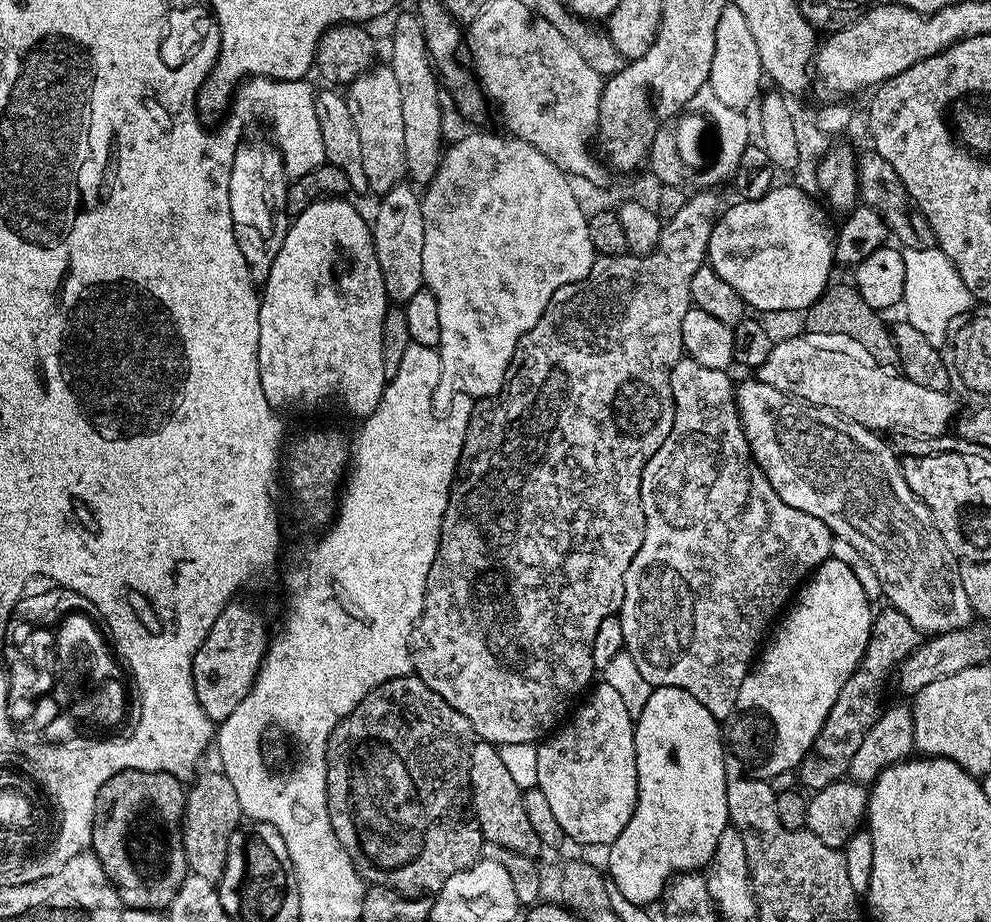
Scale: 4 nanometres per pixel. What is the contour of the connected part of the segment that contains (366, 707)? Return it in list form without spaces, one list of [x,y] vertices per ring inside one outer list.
[[[415,674],[399,676],[398,678],[385,679],[330,734],[328,739],[328,773],[326,774],[326,798],[328,799],[328,813],[330,814],[330,826],[342,842],[346,854],[354,862],[358,874],[369,885],[381,884],[387,888],[393,888],[404,896],[423,896],[439,893],[440,888],[454,874],[466,870],[471,864],[481,859],[480,847],[485,847],[486,841],[480,833],[480,823],[476,821],[476,814],[472,806],[472,783],[470,782],[470,762],[472,751],[477,742],[477,734],[472,729],[472,724],[466,718],[466,714],[458,714],[442,694],[434,694],[426,682],[422,682]]]

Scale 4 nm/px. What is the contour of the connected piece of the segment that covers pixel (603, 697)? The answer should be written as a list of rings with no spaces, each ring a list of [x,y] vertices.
[[[600,682],[591,689],[591,692],[587,699],[571,713],[572,724],[565,723],[557,727],[551,735],[539,741],[536,749],[538,754],[536,787],[542,790],[542,794],[546,794],[554,818],[558,818],[558,826],[562,826],[564,835],[569,841],[577,840],[580,844],[610,846],[618,838],[618,834],[626,830],[626,822],[630,822],[636,809],[638,794],[636,730],[630,710],[626,710],[622,697],[611,686]]]

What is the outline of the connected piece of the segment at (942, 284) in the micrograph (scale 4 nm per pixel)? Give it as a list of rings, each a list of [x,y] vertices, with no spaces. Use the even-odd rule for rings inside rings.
[[[938,246],[904,248],[903,254],[906,282],[902,309],[904,308],[905,314],[908,315],[905,316],[906,323],[914,326],[914,330],[922,330],[922,334],[926,334],[930,343],[937,346],[943,345],[942,342],[944,340],[945,343],[953,321],[963,317],[973,307],[972,291],[960,277],[950,258],[946,258],[946,254]]]

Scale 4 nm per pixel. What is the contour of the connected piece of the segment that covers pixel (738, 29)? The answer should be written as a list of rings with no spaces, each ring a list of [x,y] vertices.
[[[729,3],[722,10],[714,30],[714,62],[710,62],[707,87],[718,94],[724,105],[744,110],[747,104],[757,103],[762,92],[760,80],[763,76],[762,58],[758,58],[758,46],[754,42],[754,34],[750,34],[750,25],[746,23],[742,10]]]

